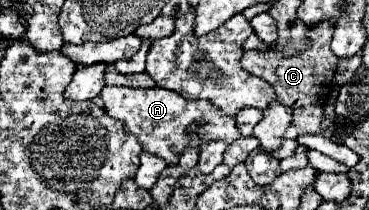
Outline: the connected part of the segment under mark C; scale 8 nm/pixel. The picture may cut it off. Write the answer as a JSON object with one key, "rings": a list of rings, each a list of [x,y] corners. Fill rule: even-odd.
{"rings":[[[324,20],[308,28],[306,38],[312,42],[312,46],[306,52],[298,52],[294,56],[286,56],[278,46],[270,46],[266,52],[262,50],[248,50],[242,58],[242,68],[258,78],[264,78],[278,96],[278,102],[288,106],[292,110],[292,124],[286,130],[284,138],[298,138],[300,134],[316,134],[320,130],[324,102],[332,92],[334,75],[338,58],[330,50],[332,42],[332,22]]]}

